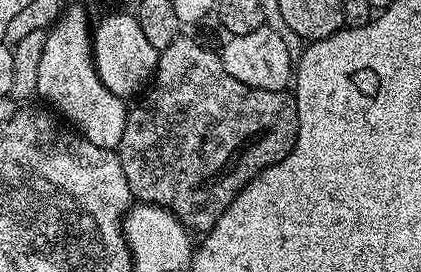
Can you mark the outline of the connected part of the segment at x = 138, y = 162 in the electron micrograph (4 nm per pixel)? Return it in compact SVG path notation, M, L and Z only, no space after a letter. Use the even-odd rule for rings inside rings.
M186 33L179 34L178 39L172 41L172 45L168 45L158 53L158 69L154 73L148 90L138 101L139 103L135 107L131 106L129 108L124 135L120 138L120 143L117 147L120 169L124 169L124 177L128 177L128 189L131 196L138 203L150 203L154 207L163 207L165 211L173 213L187 229L194 233L197 233L197 231L205 233L214 227L216 221L228 209L228 205L232 205L234 198L264 169L268 169L272 165L279 163L284 157L288 157L288 153L294 148L298 140L298 110L296 109L293 94L289 90L260 89L259 87L249 87L240 81L236 81L236 77L232 77L224 69L221 54L217 50L209 51L204 44L197 43L194 39L189 39Z

